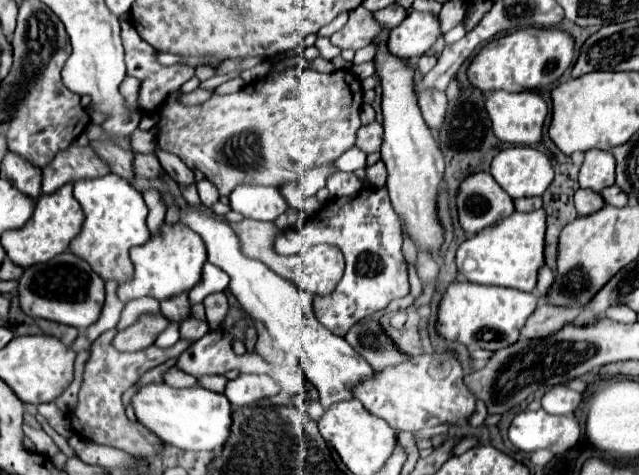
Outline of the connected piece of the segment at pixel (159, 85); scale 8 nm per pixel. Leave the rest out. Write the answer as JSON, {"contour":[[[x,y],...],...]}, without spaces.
{"contour":[[[129,20],[121,22],[121,40],[123,40],[123,48],[125,48],[125,64],[127,64],[127,76],[135,76],[141,82],[141,90],[139,90],[139,98],[137,104],[145,114],[155,114],[163,102],[167,100],[167,96],[175,90],[179,90],[189,78],[193,78],[195,70],[183,64],[175,64],[175,66],[163,66],[157,62],[157,52],[155,48],[151,48],[133,28],[133,24]]]}

